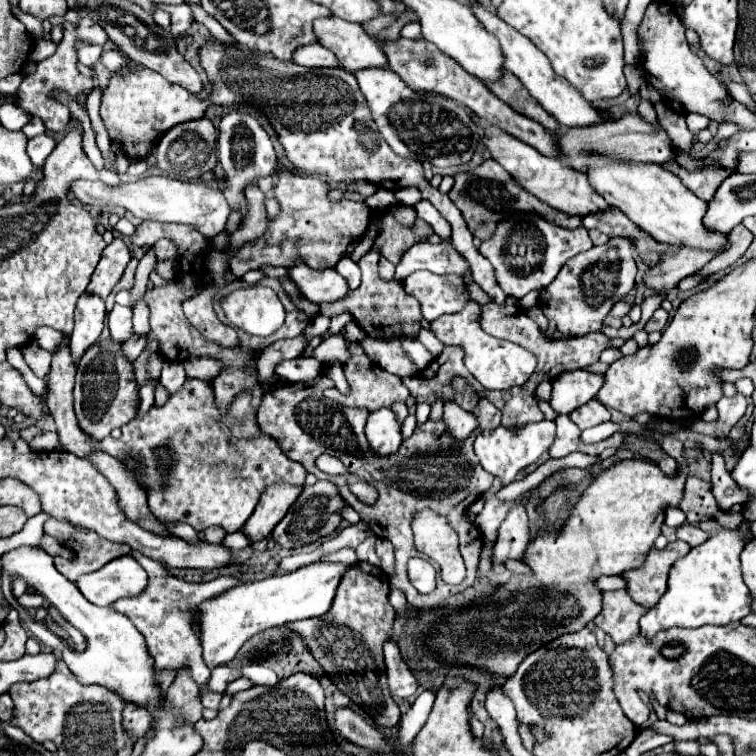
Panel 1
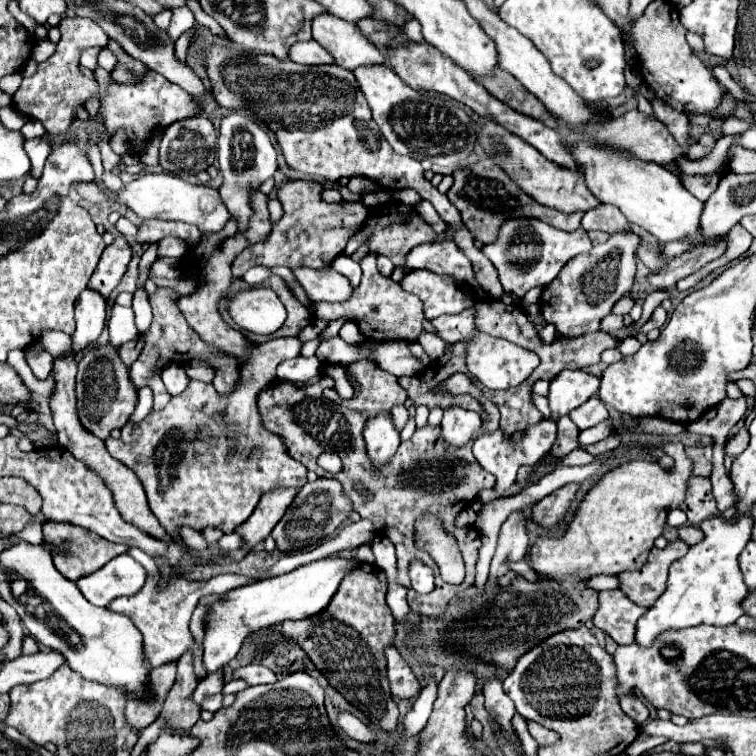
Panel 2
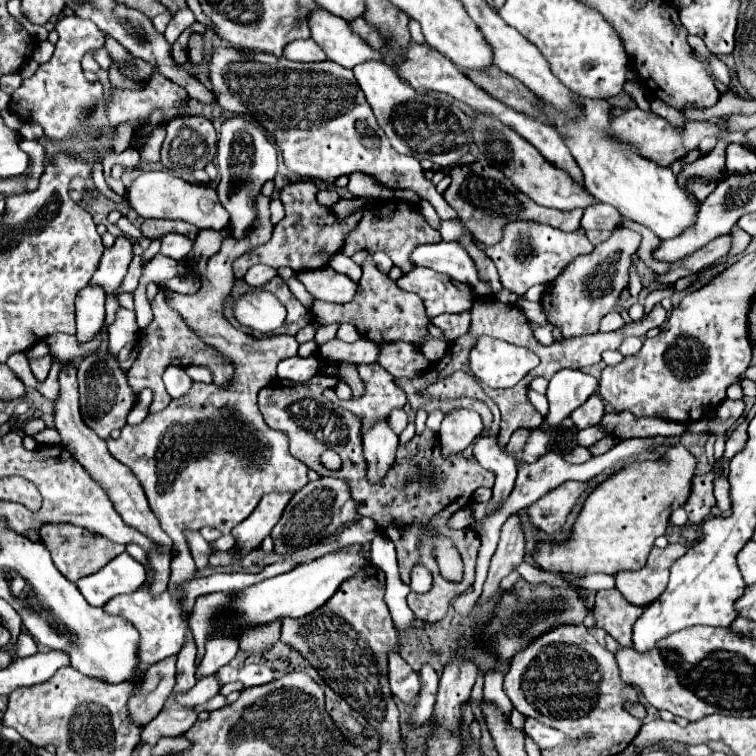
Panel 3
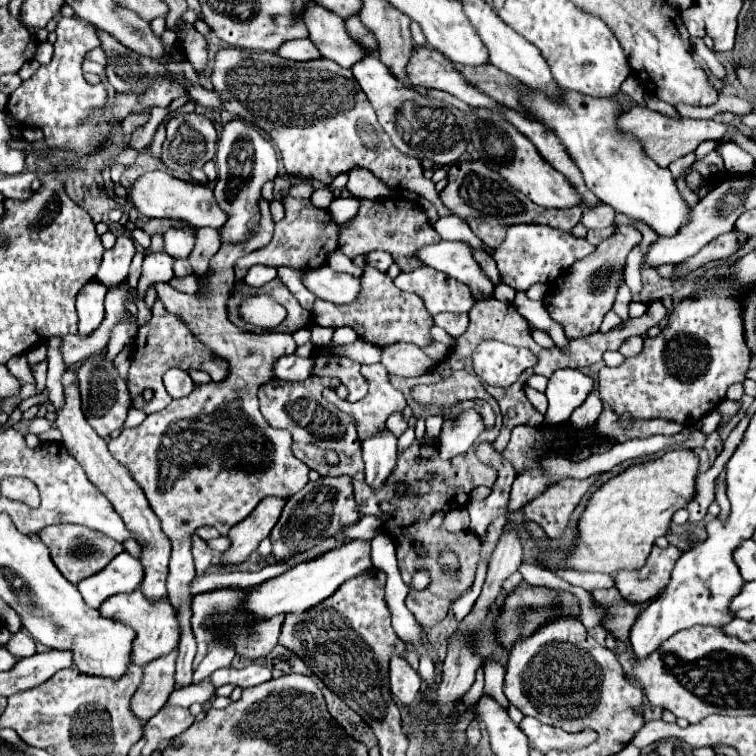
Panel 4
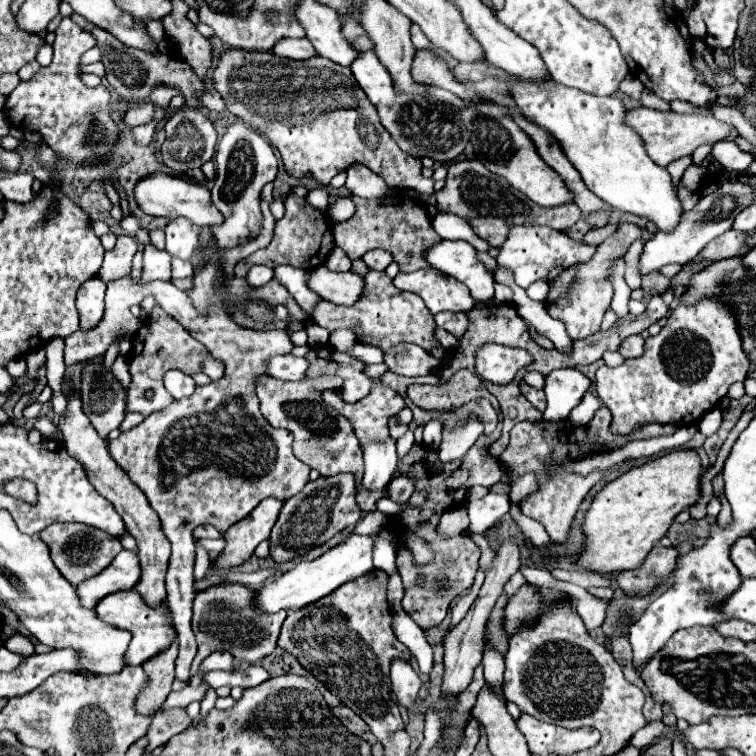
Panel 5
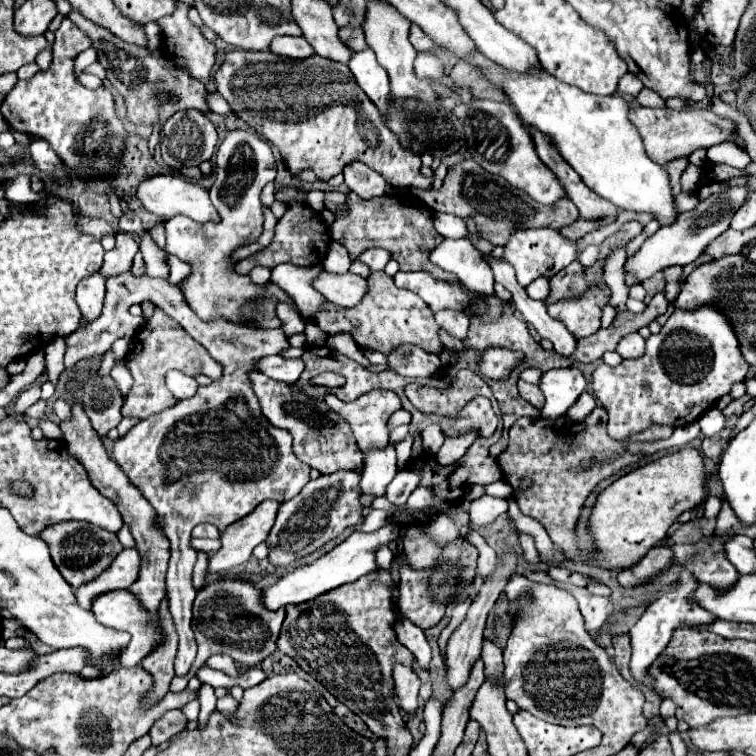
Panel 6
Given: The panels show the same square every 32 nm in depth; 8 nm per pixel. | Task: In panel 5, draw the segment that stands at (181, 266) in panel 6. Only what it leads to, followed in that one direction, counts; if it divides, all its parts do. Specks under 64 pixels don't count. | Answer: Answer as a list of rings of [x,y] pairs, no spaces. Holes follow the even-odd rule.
[[[180,258],[172,260],[172,280],[186,278],[186,276],[192,276],[192,274],[194,274],[194,268],[188,260],[180,260]]]

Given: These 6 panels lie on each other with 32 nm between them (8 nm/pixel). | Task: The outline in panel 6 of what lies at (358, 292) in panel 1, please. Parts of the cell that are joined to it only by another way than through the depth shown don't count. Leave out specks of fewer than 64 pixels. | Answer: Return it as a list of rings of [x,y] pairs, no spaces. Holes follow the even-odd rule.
[[[370,272],[366,282],[368,282],[368,294],[364,296],[364,300],[360,300],[360,304],[352,308],[340,308],[326,302],[324,308],[320,308],[320,312],[314,316],[314,322],[330,336],[338,332],[350,332],[358,346],[380,350],[384,354],[392,352],[400,344],[416,344],[430,354],[432,352],[438,354],[442,350],[434,312],[424,304],[424,300],[420,300],[420,296],[396,288],[394,280],[384,272]]]

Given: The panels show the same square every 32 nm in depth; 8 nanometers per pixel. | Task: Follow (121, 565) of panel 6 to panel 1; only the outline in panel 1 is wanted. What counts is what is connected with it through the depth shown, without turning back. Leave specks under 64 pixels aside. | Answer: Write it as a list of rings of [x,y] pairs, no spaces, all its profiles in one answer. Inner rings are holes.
[[[120,556],[98,572],[76,580],[80,592],[96,606],[112,606],[126,596],[138,596],[148,584],[146,572],[132,556]]]

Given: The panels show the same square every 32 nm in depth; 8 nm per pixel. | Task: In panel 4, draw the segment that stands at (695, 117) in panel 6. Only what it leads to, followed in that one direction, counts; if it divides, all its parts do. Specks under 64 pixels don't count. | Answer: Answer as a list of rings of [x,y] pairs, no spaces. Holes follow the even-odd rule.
[[[634,106],[634,108],[626,110],[616,124],[618,124],[618,128],[622,132],[626,132],[634,140],[638,140],[640,146],[644,146],[646,156],[650,156],[658,166],[668,166],[676,158],[682,158],[682,156],[694,152],[702,140],[708,140],[708,138],[720,140],[728,132],[728,126],[720,124],[720,122],[692,120],[692,118],[672,120],[668,116],[662,116],[662,114],[654,112],[654,110],[650,110],[650,108],[640,108],[640,106]]]

